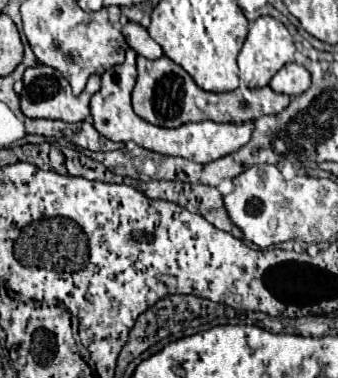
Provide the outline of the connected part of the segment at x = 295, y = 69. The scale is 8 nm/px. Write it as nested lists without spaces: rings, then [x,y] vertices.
[[[287,63],[269,83],[269,87],[277,93],[285,93],[289,97],[297,97],[307,91],[311,85],[309,71],[299,63]]]

